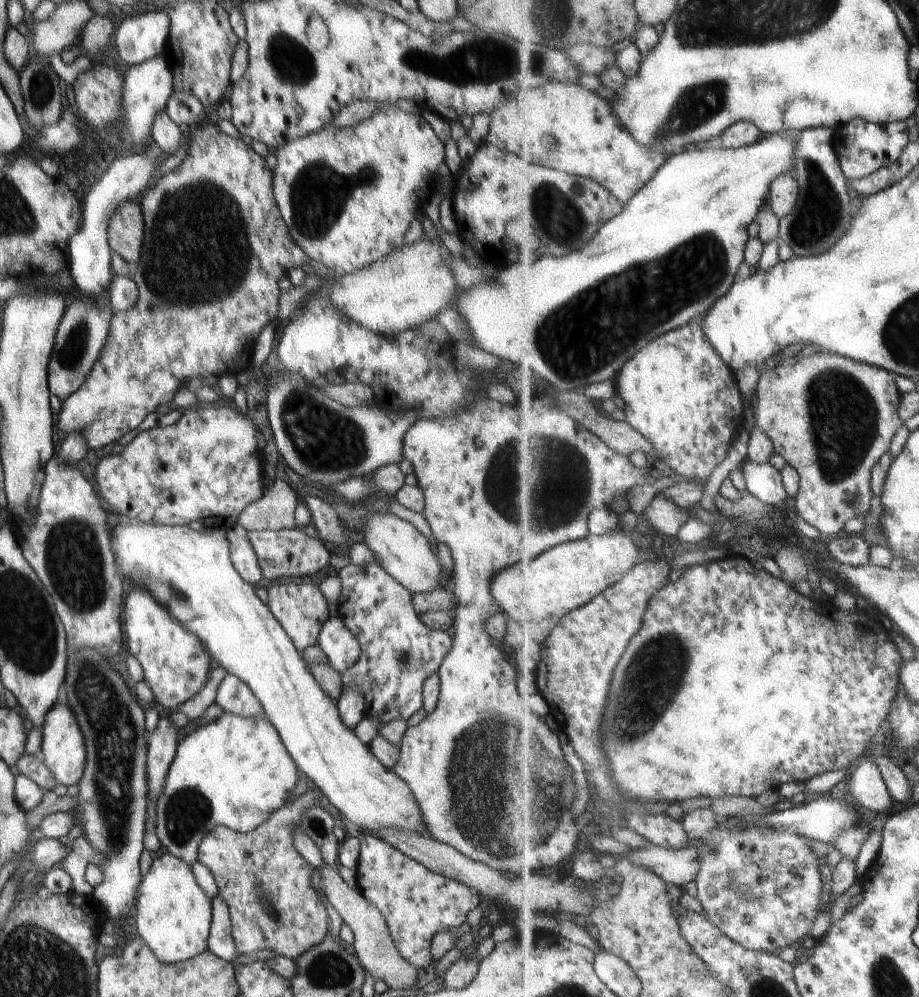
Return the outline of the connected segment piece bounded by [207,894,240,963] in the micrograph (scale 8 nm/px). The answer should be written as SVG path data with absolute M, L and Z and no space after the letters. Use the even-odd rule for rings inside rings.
M218 896L211 900L211 928L207 948L216 958L232 963L240 954L231 934L231 922L226 902Z

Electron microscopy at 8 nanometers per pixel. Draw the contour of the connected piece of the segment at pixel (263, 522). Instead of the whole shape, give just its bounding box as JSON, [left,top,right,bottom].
[238,479,301,532]

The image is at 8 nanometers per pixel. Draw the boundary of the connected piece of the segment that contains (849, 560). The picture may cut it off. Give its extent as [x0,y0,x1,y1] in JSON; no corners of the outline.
[827,536,872,566]

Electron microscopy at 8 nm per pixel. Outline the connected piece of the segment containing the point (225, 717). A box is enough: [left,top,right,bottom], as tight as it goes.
[154,711,298,866]

